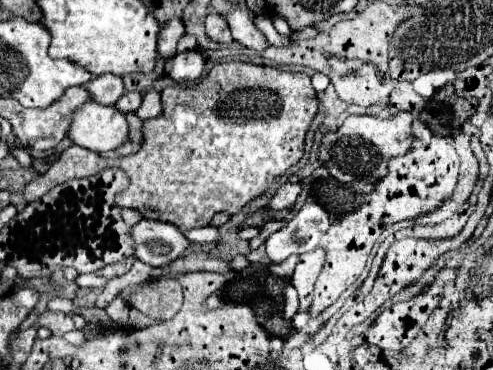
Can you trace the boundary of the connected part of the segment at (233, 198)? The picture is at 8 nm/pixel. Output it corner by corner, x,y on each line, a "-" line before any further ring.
222,62
194,86
170,86
162,90
162,114
144,120
144,144
136,154
122,158
102,158
82,146
70,146
50,166
50,170
26,184
26,200
32,202
52,190
56,184
72,178
98,174
108,166
120,166
130,176
130,188
120,194
118,204
138,210
148,220
162,220
180,230
208,226
220,210
236,214
246,202
264,194
270,184
290,166
298,164
304,154
304,136
318,114
318,98
304,72
284,72
272,66
256,66
252,62

